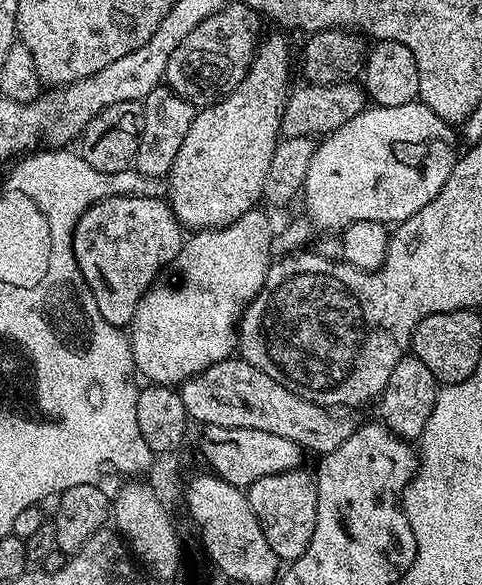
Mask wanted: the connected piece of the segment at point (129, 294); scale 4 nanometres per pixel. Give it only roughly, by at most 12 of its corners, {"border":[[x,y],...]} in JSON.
{"border":[[107,197],[74,259],[106,323],[131,326],[186,240],[167,200]]}

